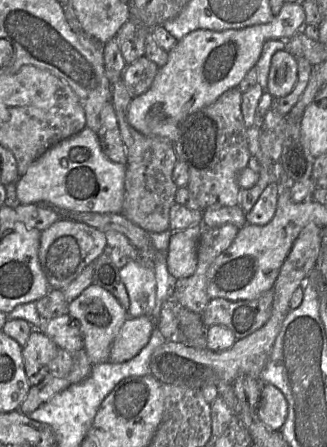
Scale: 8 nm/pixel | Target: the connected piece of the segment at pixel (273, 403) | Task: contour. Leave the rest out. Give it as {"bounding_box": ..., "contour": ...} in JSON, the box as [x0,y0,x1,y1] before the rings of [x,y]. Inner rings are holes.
{"bounding_box":[257,384,288,431],"contour":[[[262,384],[257,407],[260,421],[269,429],[279,431],[287,417],[288,405],[283,393],[273,384]]]}

